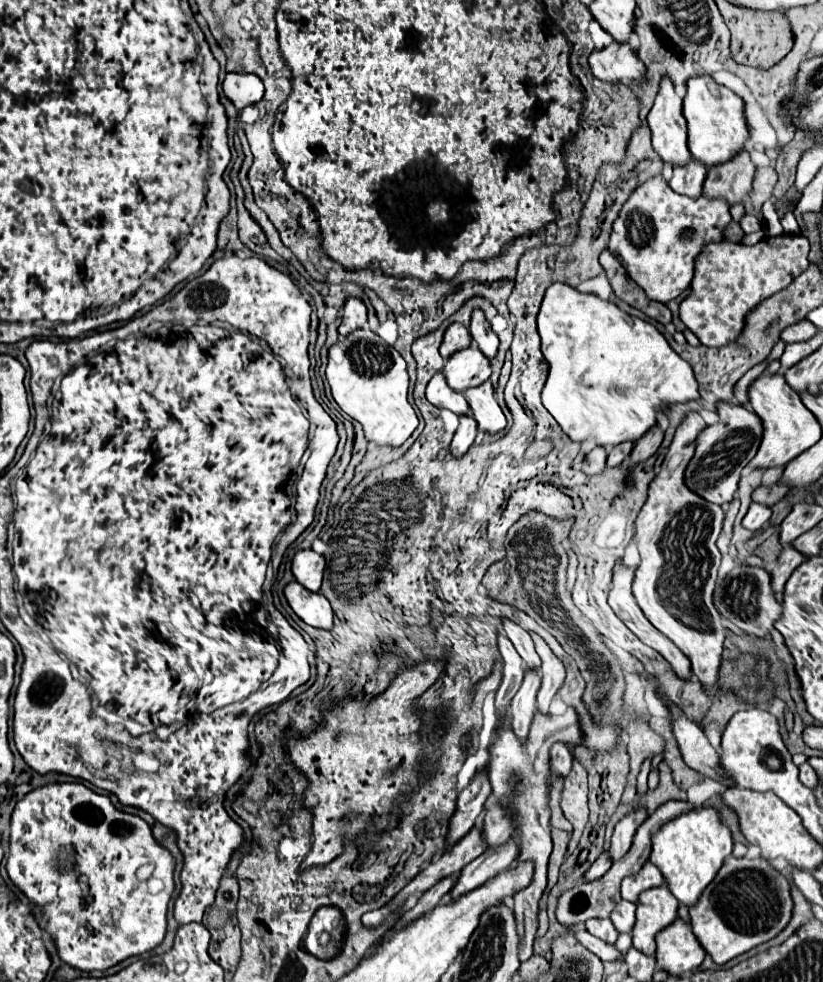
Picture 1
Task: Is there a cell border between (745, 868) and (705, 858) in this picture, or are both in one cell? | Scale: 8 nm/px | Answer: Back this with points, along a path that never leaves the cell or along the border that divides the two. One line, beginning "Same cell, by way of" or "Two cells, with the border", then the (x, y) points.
Two cells, with the border (689, 908), (698, 902), (698, 899), (702, 896), (702, 891), (716, 877), (727, 856), (732, 854)

